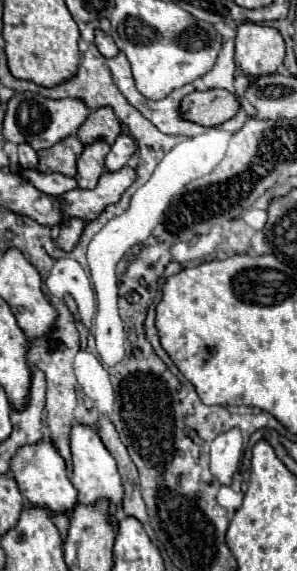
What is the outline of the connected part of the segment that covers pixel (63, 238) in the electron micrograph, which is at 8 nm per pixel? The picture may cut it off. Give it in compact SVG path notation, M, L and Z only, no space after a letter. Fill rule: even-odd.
M68 218L68 220L64 220L64 222L60 224L60 236L56 238L58 246L60 246L62 250L70 252L70 250L76 246L82 230L84 230L84 222L82 222L82 220L78 220L78 218Z

